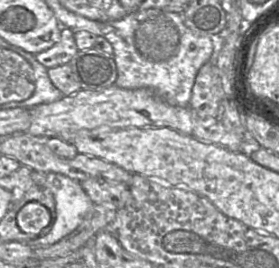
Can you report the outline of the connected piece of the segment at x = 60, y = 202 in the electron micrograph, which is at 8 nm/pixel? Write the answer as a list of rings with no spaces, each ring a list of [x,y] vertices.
[[[58,173],[46,174],[46,181],[47,181],[47,187],[49,188],[49,190],[51,191],[54,197],[56,216],[55,216],[55,220],[53,222],[52,228],[47,235],[45,235],[44,237],[38,238],[38,239],[31,240],[31,241],[19,241],[19,242],[26,243],[31,248],[47,247],[47,246],[57,243],[58,241],[63,239],[65,236],[73,232],[82,223],[84,218],[87,216],[89,211],[94,206],[93,201],[86,194],[86,192],[82,188],[81,183],[79,181],[72,179],[70,177],[67,177],[65,175],[62,175],[62,174],[58,174]]]

